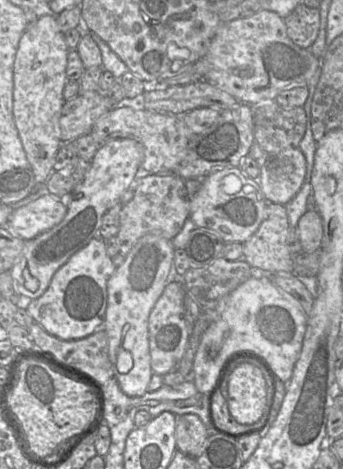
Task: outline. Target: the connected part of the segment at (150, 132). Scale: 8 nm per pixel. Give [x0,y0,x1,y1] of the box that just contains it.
[89,105,189,174]

